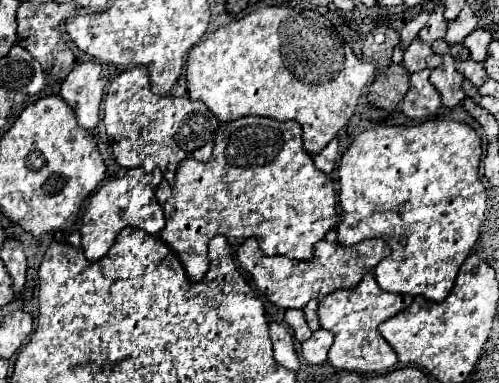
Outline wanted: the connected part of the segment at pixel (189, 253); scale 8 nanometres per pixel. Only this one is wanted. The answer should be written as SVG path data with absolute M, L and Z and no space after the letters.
M244 116L244 118L238 118L238 120L232 120L232 122L226 122L220 126L218 134L216 134L216 144L214 144L214 152L212 152L212 158L208 162L196 162L192 158L188 160L182 160L180 162L180 168L176 172L176 178L174 178L174 186L170 186L166 180L162 180L162 184L156 188L156 198L158 202L162 204L164 208L164 214L166 214L166 226L164 230L160 232L160 240L164 240L164 244L168 244L172 248L172 252L178 256L180 264L184 266L186 270L186 276L190 282L200 282L208 270L208 242L210 238L214 238L216 234L222 234L226 238L256 238L262 252L266 256L288 256L288 258L294 258L294 260L310 260L314 256L312 248L316 242L320 242L326 232L330 228L334 228L340 220L338 216L338 210L336 210L336 192L334 192L334 184L330 180L328 174L320 172L314 162L312 162L312 156L308 152L304 152L302 148L302 130L300 130L300 124L298 122L276 122L272 118L260 118L260 116Z

